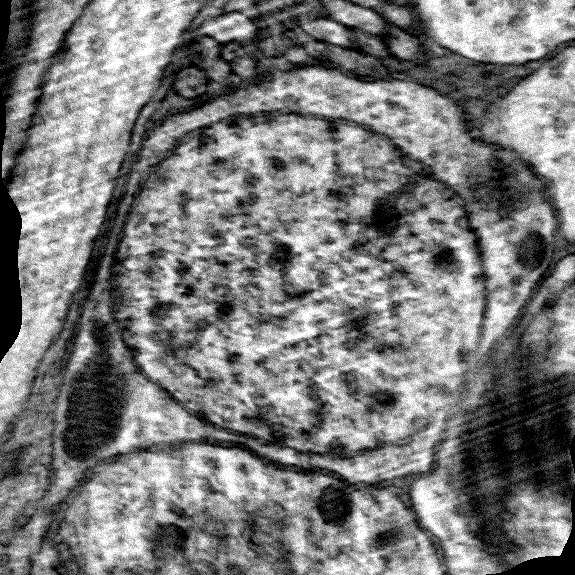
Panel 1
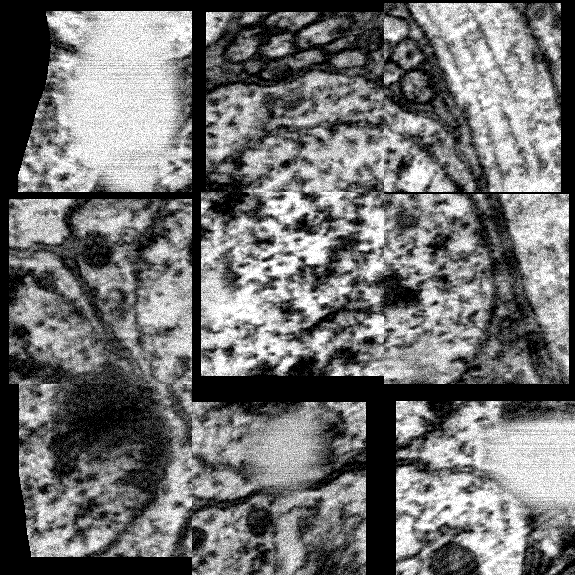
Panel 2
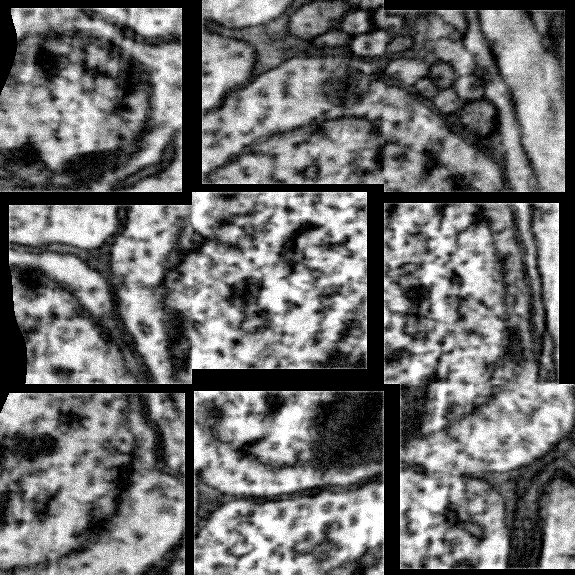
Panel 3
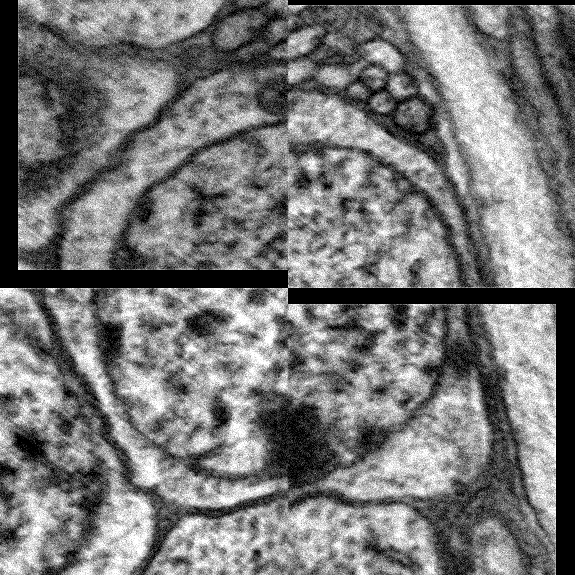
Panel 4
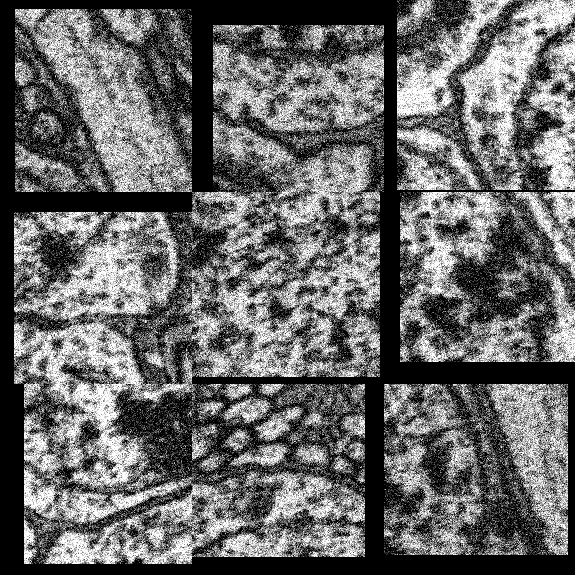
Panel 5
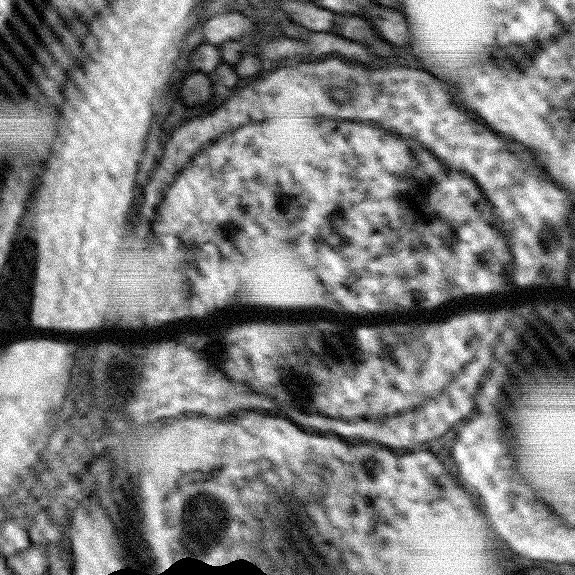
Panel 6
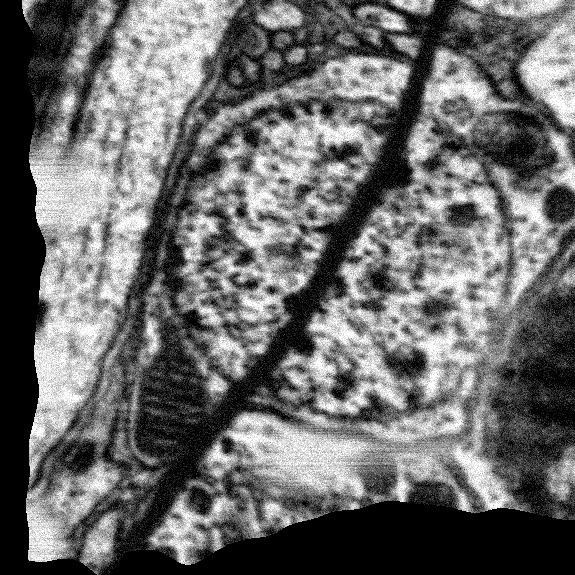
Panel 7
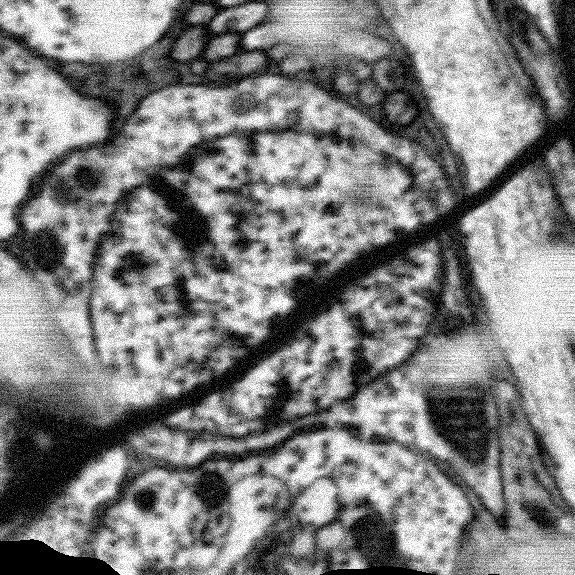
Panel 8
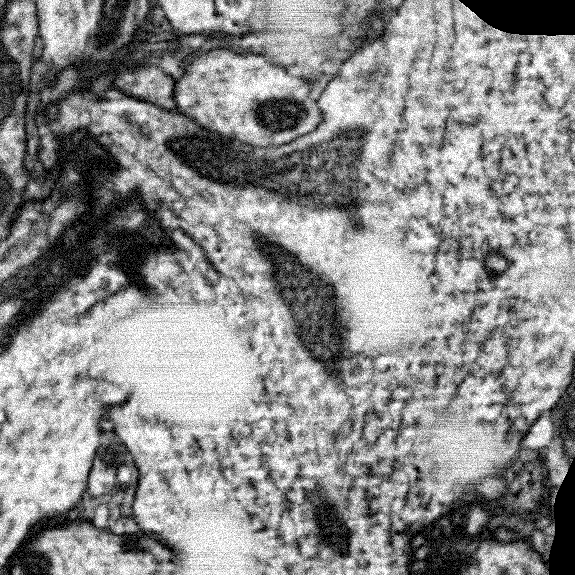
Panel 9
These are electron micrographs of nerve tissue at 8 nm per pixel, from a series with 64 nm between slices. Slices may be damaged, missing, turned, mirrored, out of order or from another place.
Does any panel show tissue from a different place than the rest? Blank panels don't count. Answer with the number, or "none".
9

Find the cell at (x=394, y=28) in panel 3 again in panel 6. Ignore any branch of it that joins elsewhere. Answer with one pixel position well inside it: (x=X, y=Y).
(x=305, y=14)

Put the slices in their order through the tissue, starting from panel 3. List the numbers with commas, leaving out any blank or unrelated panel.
3, 4, 5, 6, 2, 8, 1, 7

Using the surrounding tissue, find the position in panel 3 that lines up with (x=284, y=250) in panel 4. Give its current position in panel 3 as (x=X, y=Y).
(x=312, y=238)

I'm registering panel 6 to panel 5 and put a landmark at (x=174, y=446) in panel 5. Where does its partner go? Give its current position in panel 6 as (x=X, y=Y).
(x=305, y=380)

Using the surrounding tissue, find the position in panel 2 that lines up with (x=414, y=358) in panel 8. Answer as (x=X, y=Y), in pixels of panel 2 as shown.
(x=471, y=373)

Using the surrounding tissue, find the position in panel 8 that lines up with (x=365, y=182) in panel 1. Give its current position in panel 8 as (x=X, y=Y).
(x=217, y=197)

